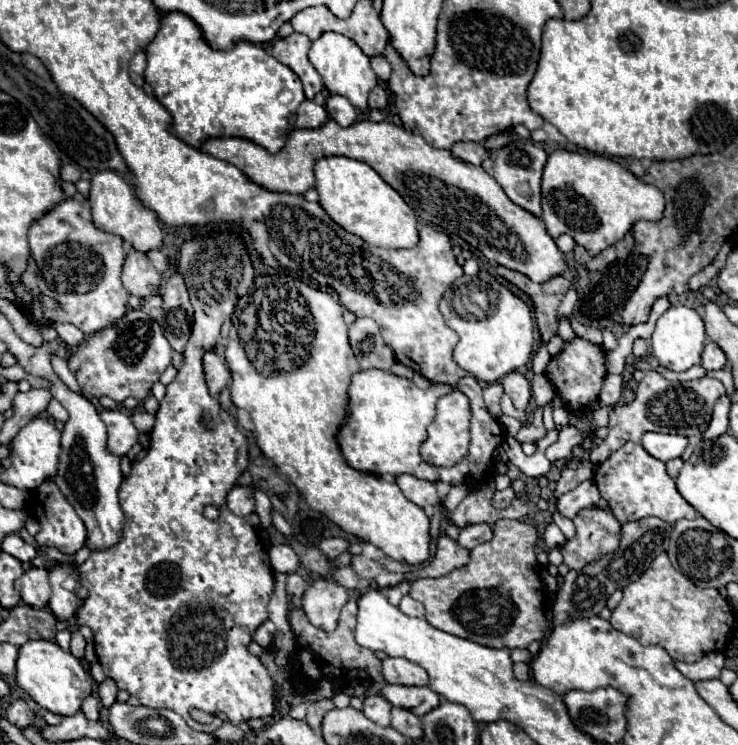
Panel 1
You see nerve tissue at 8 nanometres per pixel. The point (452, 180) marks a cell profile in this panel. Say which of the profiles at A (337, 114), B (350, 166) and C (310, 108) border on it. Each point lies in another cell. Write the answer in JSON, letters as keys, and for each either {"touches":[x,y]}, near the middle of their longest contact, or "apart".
{"A":{"touches":[342,125]},"B":{"touches":[375,171]},"C":{"touches":[311,128]}}

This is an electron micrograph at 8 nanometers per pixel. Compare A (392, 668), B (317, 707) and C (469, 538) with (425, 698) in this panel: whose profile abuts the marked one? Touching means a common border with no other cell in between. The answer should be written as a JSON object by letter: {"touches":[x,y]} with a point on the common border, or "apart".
{"A":{"touches":[406,685]},"B":"apart","C":"apart"}

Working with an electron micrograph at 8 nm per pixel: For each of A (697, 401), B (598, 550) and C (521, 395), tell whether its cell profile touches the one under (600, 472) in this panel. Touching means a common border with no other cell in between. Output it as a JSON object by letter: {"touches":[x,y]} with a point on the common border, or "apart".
{"A":{"touches":[618,449]},"B":{"touches":[614,515]},"C":"apart"}

